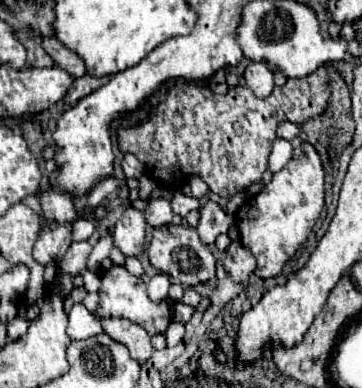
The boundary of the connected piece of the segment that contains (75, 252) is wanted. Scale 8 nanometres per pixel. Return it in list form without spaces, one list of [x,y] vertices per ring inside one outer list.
[[[96,229],[90,239],[86,241],[73,241],[66,254],[60,261],[63,272],[76,276],[86,269],[88,257],[100,237],[108,234],[107,230]]]

